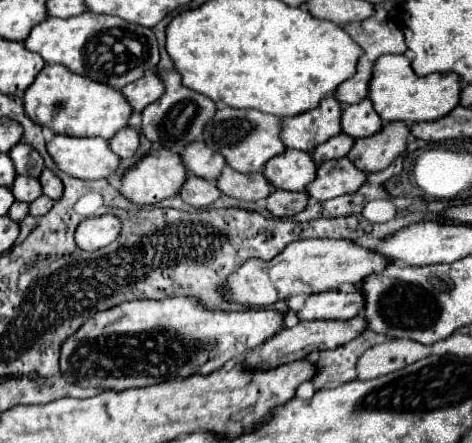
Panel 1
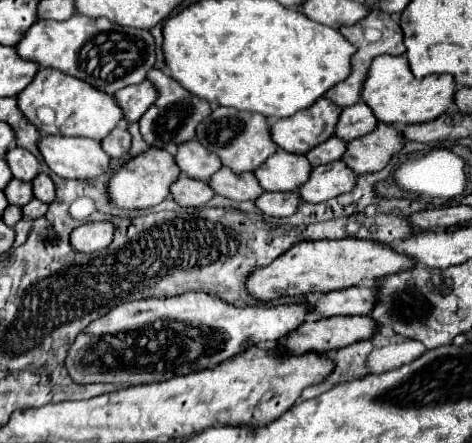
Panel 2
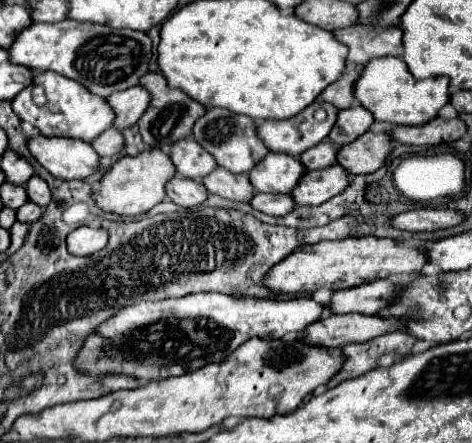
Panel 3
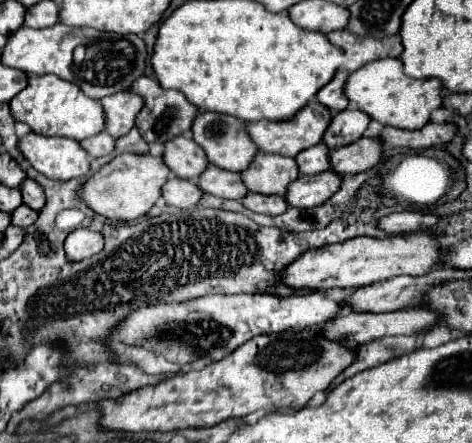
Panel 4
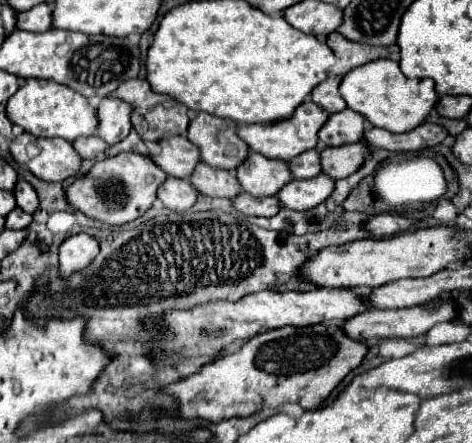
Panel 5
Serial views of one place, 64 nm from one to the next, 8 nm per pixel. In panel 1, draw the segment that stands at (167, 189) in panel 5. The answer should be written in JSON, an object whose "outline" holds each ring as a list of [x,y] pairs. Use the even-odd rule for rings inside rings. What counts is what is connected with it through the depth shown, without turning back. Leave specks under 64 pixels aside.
{"outline":[[[190,176],[178,196],[194,208],[196,208],[196,204],[204,204],[204,208],[208,208],[212,202],[216,202],[220,198],[220,194],[222,192],[216,188],[216,182],[208,182],[208,180]]]}

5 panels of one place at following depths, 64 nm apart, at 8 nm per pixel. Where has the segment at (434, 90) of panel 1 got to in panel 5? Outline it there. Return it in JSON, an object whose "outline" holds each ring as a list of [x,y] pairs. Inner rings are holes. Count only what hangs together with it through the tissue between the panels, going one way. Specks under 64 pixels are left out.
{"outline":[[[390,58],[372,60],[364,66],[350,70],[340,84],[340,96],[346,100],[348,108],[362,114],[376,128],[386,128],[390,132],[410,132],[412,128],[420,126],[438,102],[438,94],[430,78],[424,80],[406,78],[398,62]]]}

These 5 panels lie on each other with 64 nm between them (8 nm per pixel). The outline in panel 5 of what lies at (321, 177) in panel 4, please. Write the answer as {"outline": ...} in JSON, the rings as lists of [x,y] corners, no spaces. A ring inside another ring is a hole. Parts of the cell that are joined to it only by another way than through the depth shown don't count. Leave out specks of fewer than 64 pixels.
{"outline":[[[318,174],[312,180],[292,180],[288,182],[278,198],[280,204],[284,208],[292,208],[292,210],[310,210],[316,208],[318,204],[322,204],[330,194],[332,194],[334,182],[330,180],[330,176]]]}

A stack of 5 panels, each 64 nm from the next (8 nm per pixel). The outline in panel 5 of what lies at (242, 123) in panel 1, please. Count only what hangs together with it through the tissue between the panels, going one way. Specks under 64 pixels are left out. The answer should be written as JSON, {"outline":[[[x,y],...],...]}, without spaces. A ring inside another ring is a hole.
{"outline":[[[198,112],[190,120],[188,140],[200,148],[202,162],[222,170],[236,170],[250,152],[244,140],[240,140],[234,120],[224,120],[208,112]]]}

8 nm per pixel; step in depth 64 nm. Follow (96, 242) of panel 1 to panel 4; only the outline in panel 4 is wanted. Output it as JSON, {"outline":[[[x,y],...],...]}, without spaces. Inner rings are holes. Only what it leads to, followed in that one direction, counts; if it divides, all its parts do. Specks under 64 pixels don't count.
{"outline":[[[76,228],[68,234],[64,248],[70,260],[84,260],[92,254],[98,254],[104,248],[104,236],[88,228]]]}

